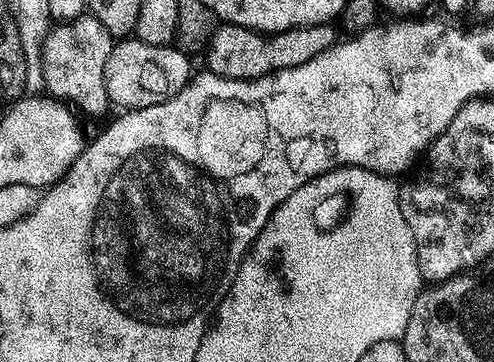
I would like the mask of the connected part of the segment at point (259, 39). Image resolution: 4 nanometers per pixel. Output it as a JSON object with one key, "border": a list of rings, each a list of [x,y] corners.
{"border":[[[323,22],[313,26],[299,26],[277,34],[261,34],[258,30],[247,30],[231,24],[217,25],[216,32],[208,42],[206,59],[211,73],[230,80],[254,80],[278,70],[298,68],[306,60],[314,60],[331,46],[337,45],[335,25]]]}

